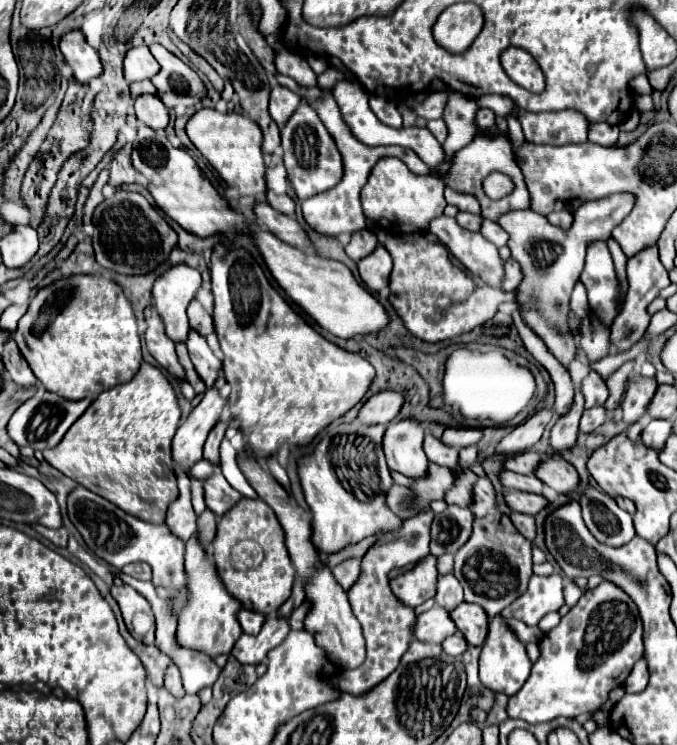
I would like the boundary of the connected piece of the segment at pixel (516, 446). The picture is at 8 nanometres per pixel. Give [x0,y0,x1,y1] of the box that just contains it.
[498,408,554,456]

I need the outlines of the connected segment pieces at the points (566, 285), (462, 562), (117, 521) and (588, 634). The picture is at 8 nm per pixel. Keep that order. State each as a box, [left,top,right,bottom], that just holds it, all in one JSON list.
[[496,194,634,368],[454,512,532,618],[68,486,186,588],[508,580,644,728]]

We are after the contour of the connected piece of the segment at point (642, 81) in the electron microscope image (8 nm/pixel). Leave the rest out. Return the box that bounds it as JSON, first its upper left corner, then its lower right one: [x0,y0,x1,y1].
[630,74,652,94]

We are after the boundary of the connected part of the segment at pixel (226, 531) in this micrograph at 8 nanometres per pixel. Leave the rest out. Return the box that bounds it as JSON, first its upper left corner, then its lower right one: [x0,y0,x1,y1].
[212,498,296,616]

